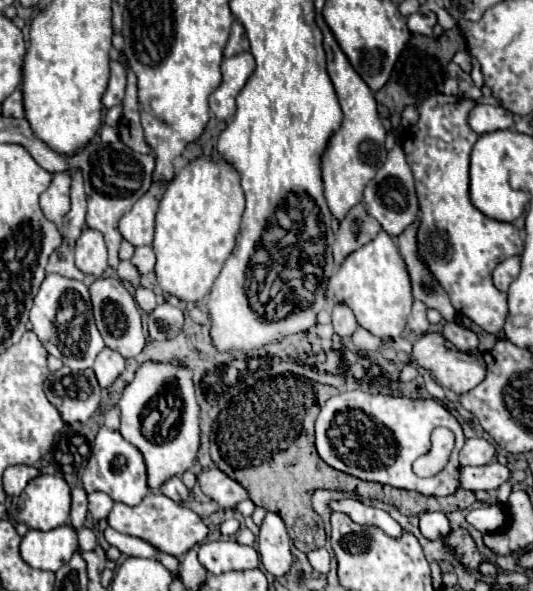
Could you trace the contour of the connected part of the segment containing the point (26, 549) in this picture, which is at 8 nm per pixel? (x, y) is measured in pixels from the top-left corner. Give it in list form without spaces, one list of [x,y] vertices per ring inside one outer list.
[[[71,524],[47,532],[29,530],[21,540],[21,558],[33,568],[57,572],[77,548],[77,532]]]

